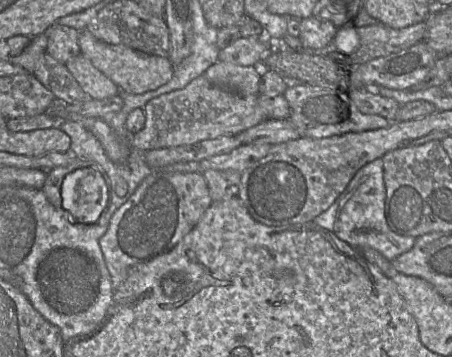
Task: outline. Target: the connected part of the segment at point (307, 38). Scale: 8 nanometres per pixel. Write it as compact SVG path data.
M311 16L300 20L298 38L304 50L321 49L332 41L336 29L336 20L318 20Z

